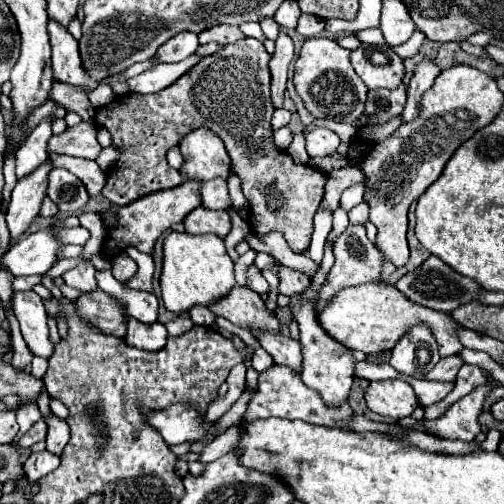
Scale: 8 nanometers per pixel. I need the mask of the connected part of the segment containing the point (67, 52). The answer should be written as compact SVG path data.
M50 20L48 24L48 32L50 32L50 44L52 44L54 80L72 84L76 88L82 88L86 94L90 94L98 86L98 82L90 78L88 72L82 68L78 42L64 26L58 26L58 22L54 20Z

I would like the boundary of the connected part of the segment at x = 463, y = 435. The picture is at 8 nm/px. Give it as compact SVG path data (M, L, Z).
M482 384L476 386L468 396L452 404L446 414L442 414L436 420L420 420L428 430L442 438L452 438L452 440L464 440L472 442L480 434L480 424L478 424L478 414L482 412L484 400L490 394L494 386Z

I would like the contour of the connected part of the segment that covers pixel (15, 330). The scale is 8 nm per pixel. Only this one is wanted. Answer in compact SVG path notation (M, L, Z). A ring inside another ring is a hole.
M10 298L10 306L6 308L6 318L8 318L8 322L10 322L11 344L14 351L11 363L15 368L24 369L27 364L32 362L34 355L30 352L25 343L21 334L19 322L16 320L16 316L14 316L12 298Z

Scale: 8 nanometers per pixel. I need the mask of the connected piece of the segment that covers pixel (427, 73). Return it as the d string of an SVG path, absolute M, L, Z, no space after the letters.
M424 58L424 60L416 66L414 76L412 76L410 82L408 82L408 102L406 102L406 108L404 108L404 112L402 112L404 122L410 122L410 120L414 120L414 118L418 116L420 98L422 98L422 94L424 94L428 88L432 88L432 84L434 84L434 80L436 80L436 76L438 76L440 72L442 72L440 66L438 66L434 60L430 60L430 58Z

